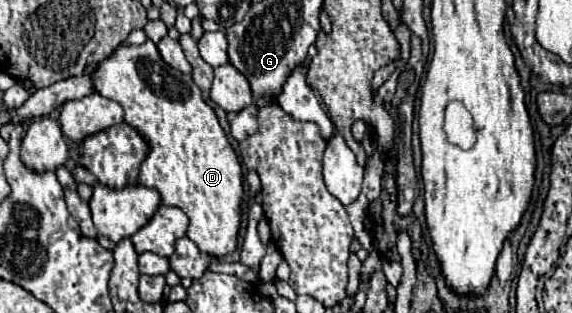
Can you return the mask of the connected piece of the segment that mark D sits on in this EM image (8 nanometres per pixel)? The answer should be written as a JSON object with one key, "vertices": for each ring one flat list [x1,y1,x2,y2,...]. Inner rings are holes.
{"vertices":[[148,39,142,45,118,45,108,57,98,61,90,69,94,91,102,97,114,99,124,109,124,121,136,129,148,143,148,155,140,165,138,183,144,187,156,187,162,203,182,209,190,219,188,237,200,247,202,253,222,257,236,249,236,237,240,227,240,203,242,203,242,167,234,149,230,147,226,133,222,131,214,109,202,99,200,89,190,75,172,69,160,57,156,45]]}

